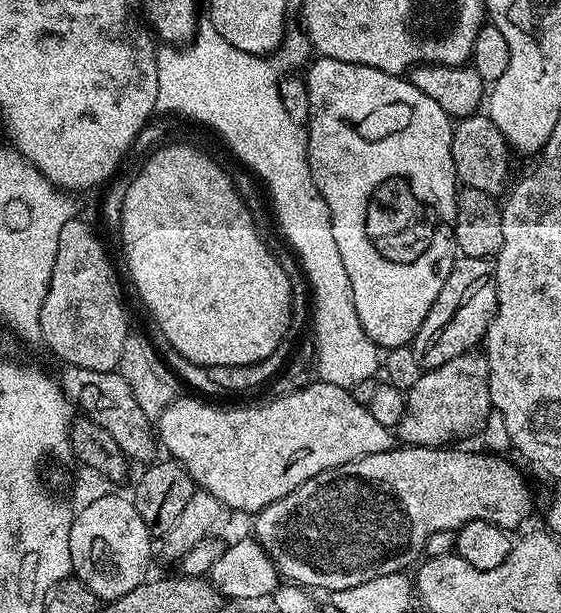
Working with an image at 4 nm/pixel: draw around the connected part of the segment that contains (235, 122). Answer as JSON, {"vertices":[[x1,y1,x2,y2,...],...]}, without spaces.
{"vertices":[[204,26,197,31,194,39,187,46,160,46,156,49,156,61,158,62,158,98,156,99,157,109,164,114,175,114,177,117,185,120,197,120,200,124,205,124,208,128,213,128,226,143,232,147,232,152,237,156,239,163,245,169,251,170,262,181,263,187,268,187,268,192,272,195,270,198,270,208,274,213,275,223,278,225,279,231,282,233,283,239,289,249,299,259,299,265,303,269,304,276,307,277,307,282,311,288,311,308,310,308,310,328,316,331,316,340,314,339,314,347,316,350,316,371,319,379,325,384,333,384,334,386,342,386,351,390,358,382,366,382,373,379,382,368,382,356,378,351,376,343,370,339,362,330,362,322,358,322,358,310,354,310,354,290,350,282,350,274,346,274,346,266,342,266,342,254,338,254,338,242,334,242,334,230,332,229,332,219,330,218,330,210,326,206,326,202,322,198,322,194,314,186,312,181,312,171,308,165,308,141,305,133,302,131,301,125,290,122,290,118,286,114,286,109,282,107,282,98,280,97,280,82,282,79,281,73,276,73,276,68,271,63,271,59,255,56,254,54,246,54,242,50,234,50,234,46,230,46,230,42,226,42,226,38,222,38,222,34,218,34,218,30,214,30,210,26]]}

